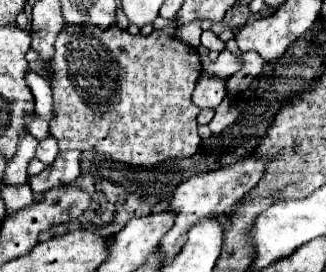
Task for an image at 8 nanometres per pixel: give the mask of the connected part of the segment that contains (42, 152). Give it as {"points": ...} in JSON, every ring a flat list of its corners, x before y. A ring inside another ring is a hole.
{"points":[[48,134,44,140,38,142,38,148,36,148,36,158,38,160,50,164,50,162,54,162,56,154,58,154,58,144,56,144,56,138,52,134]]}

